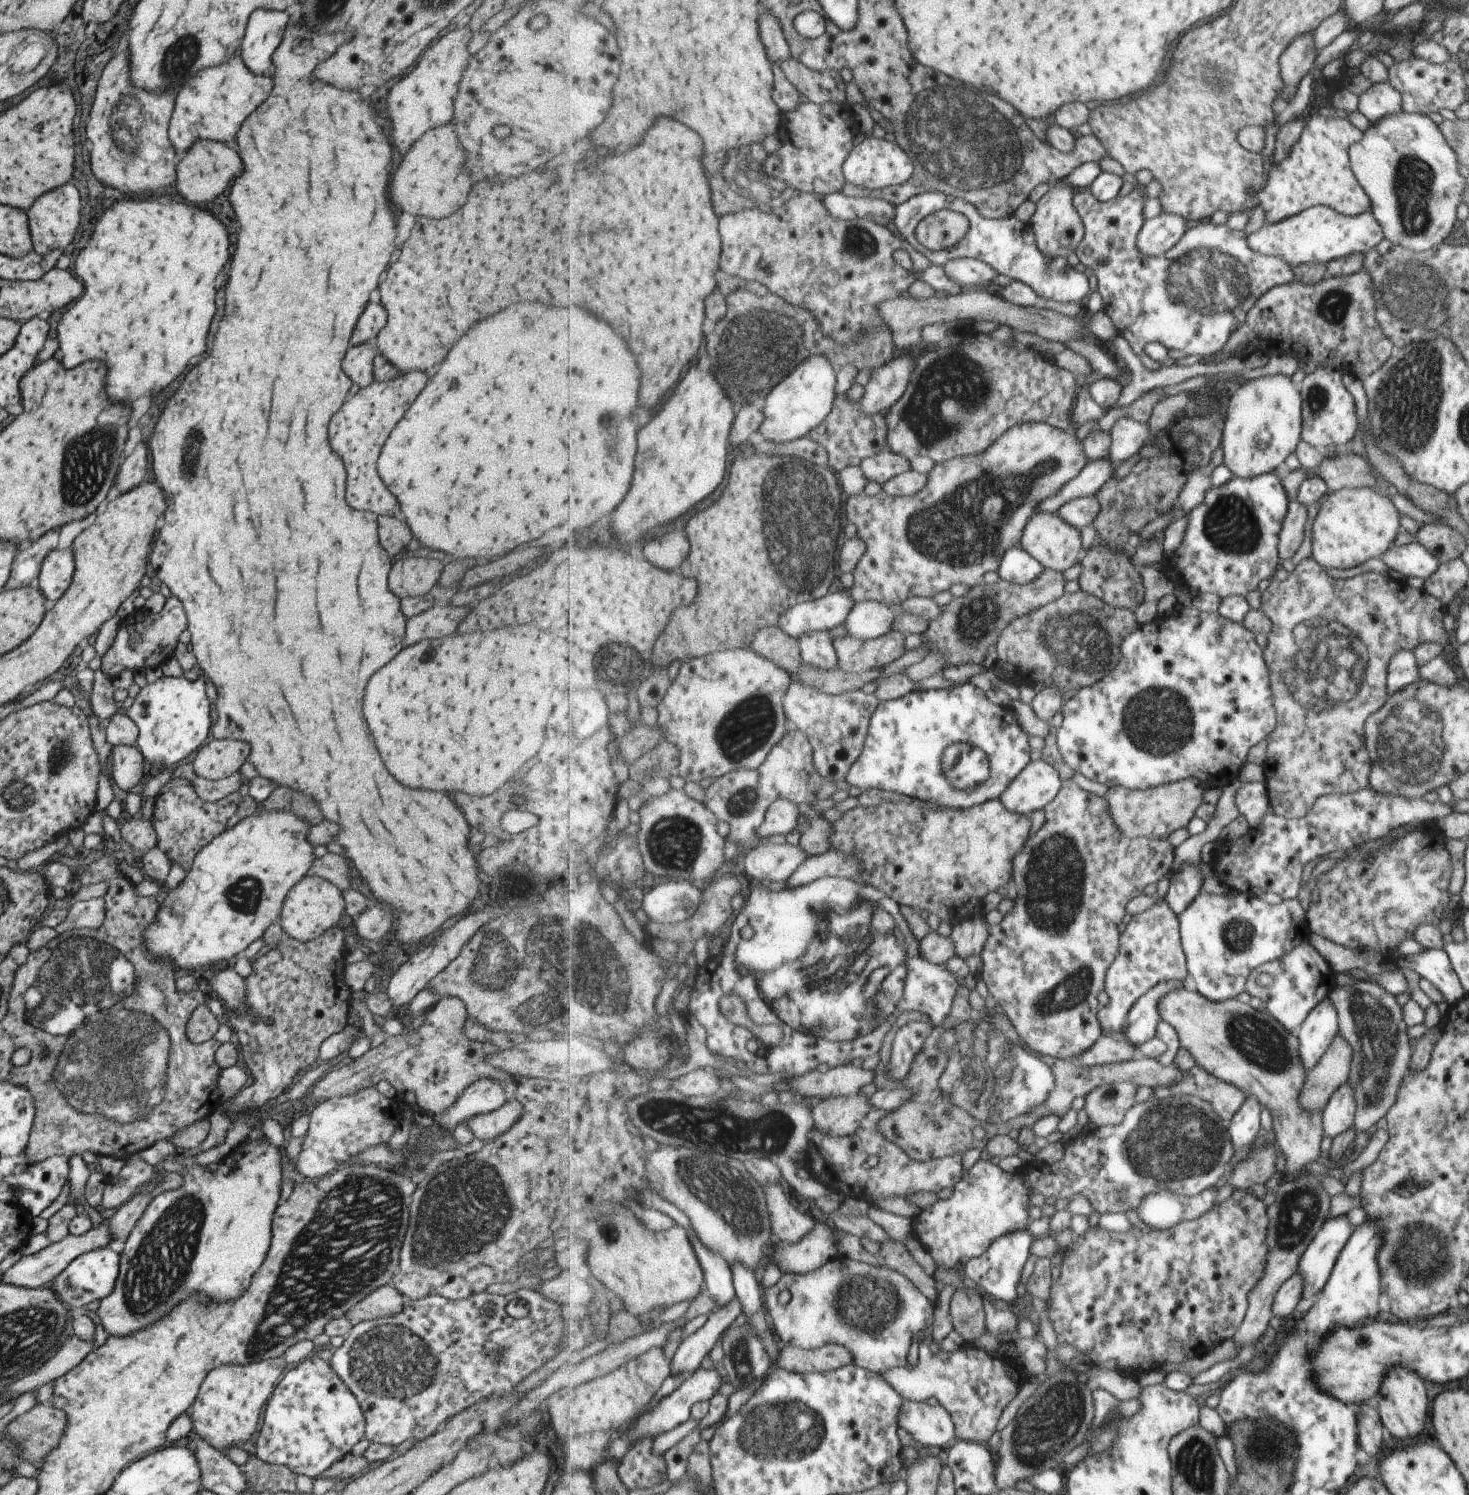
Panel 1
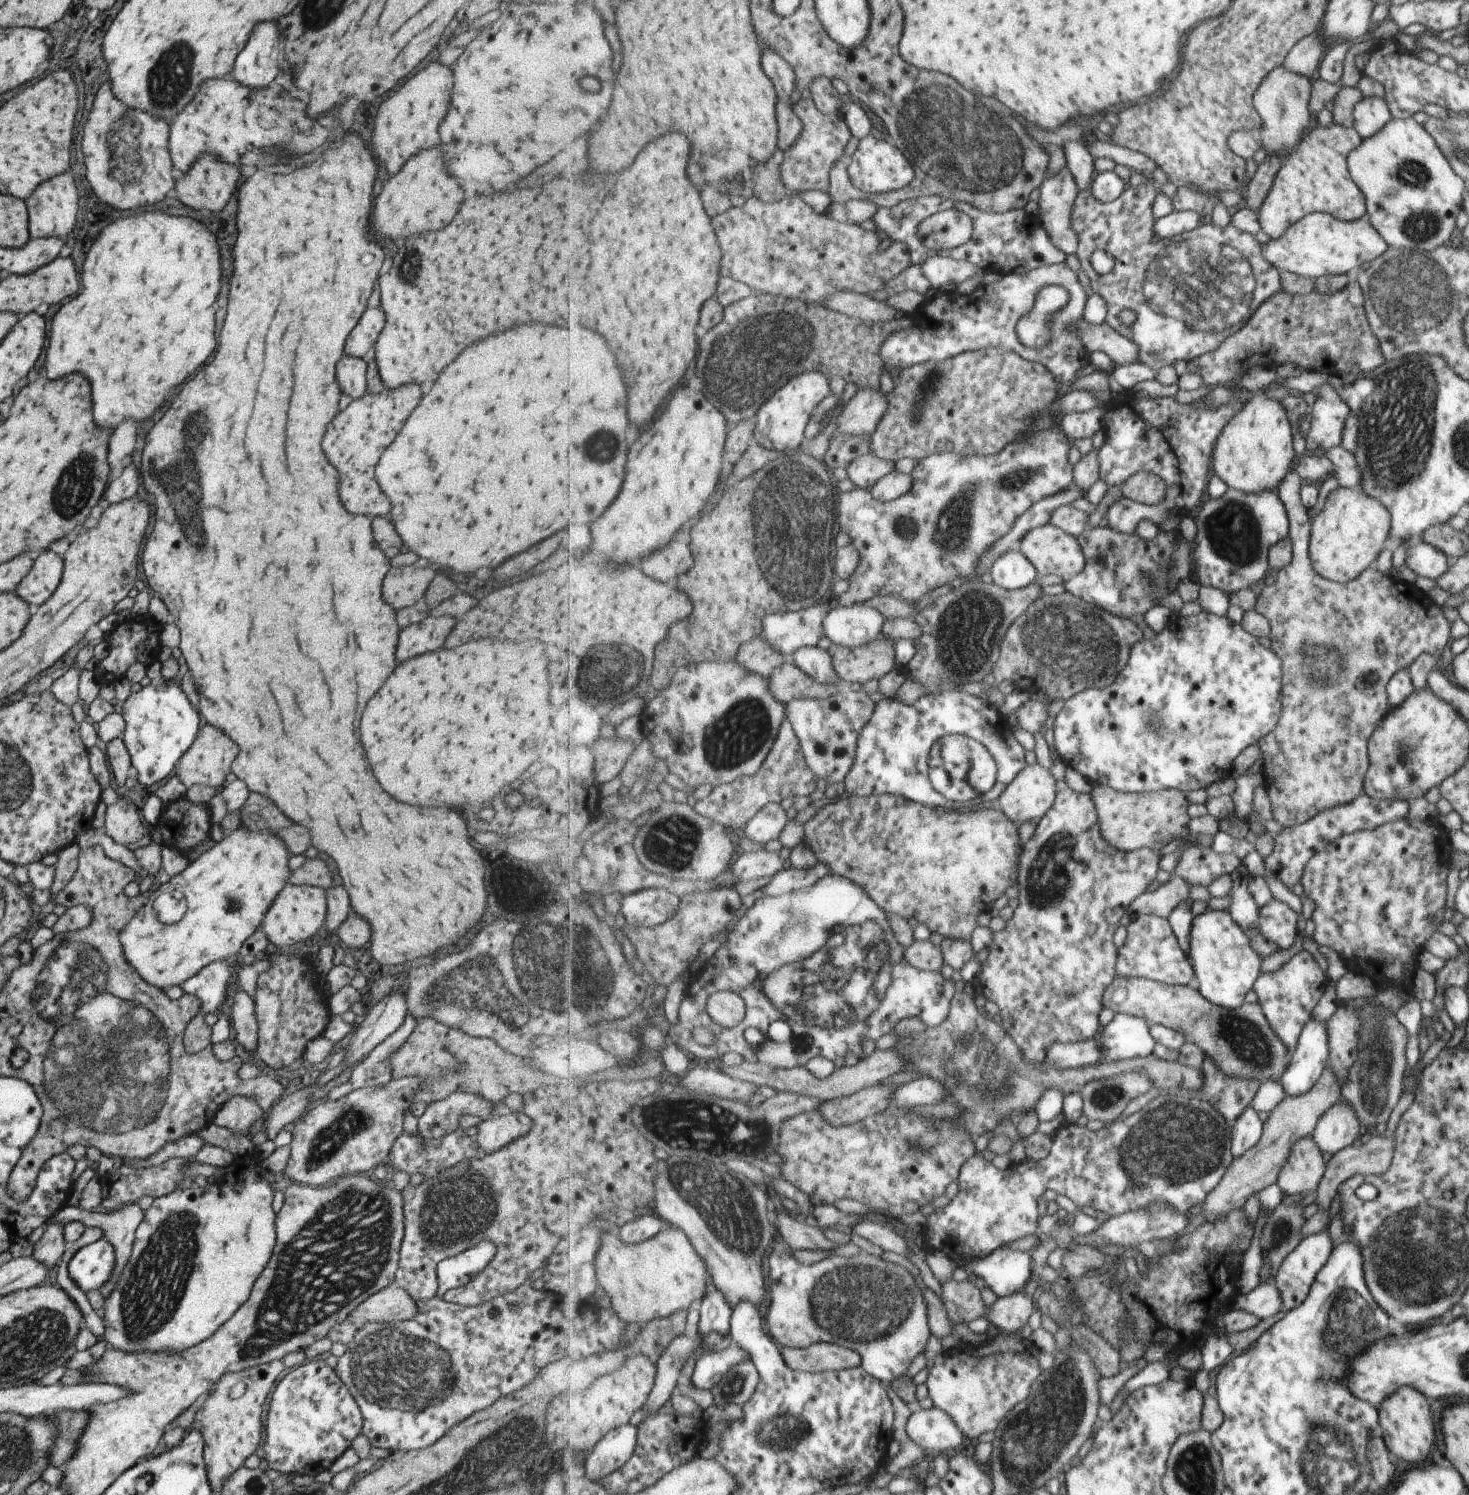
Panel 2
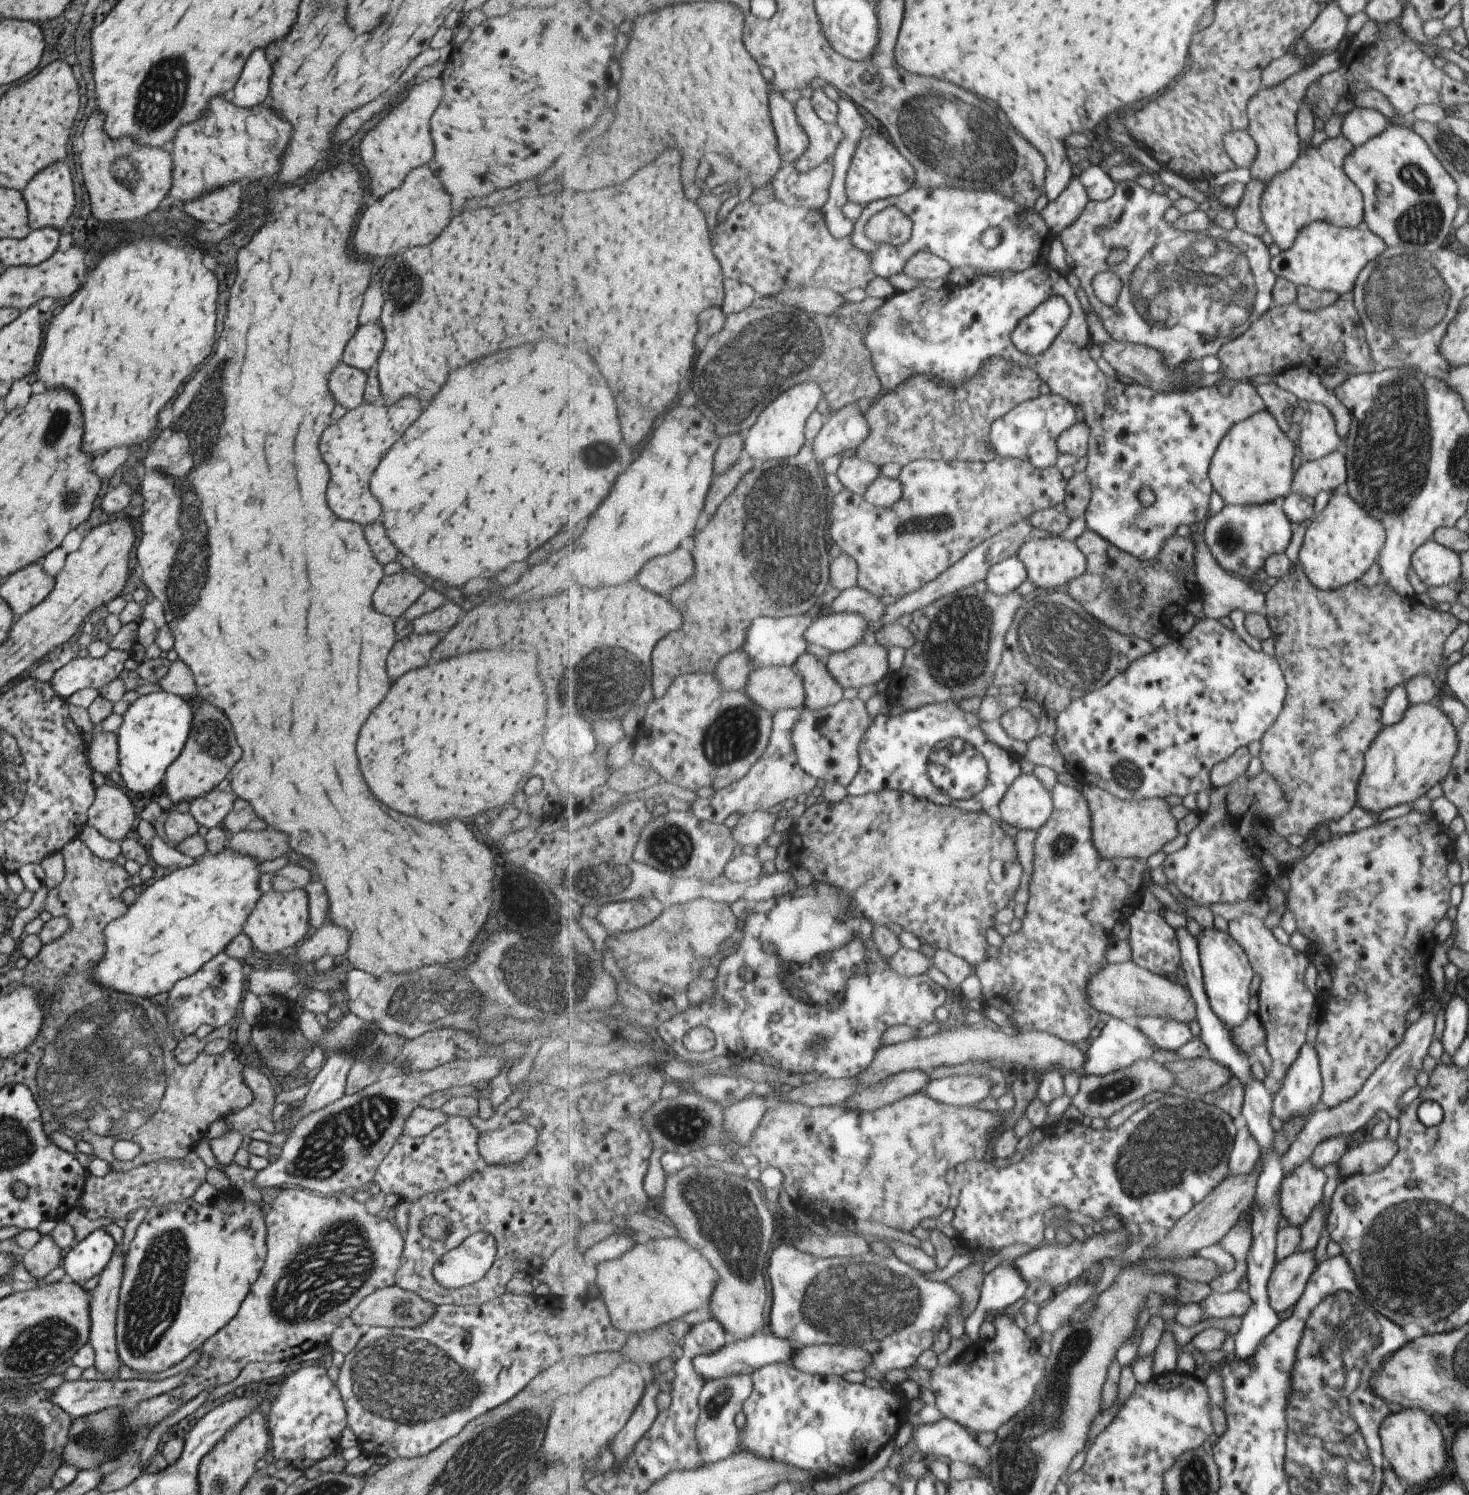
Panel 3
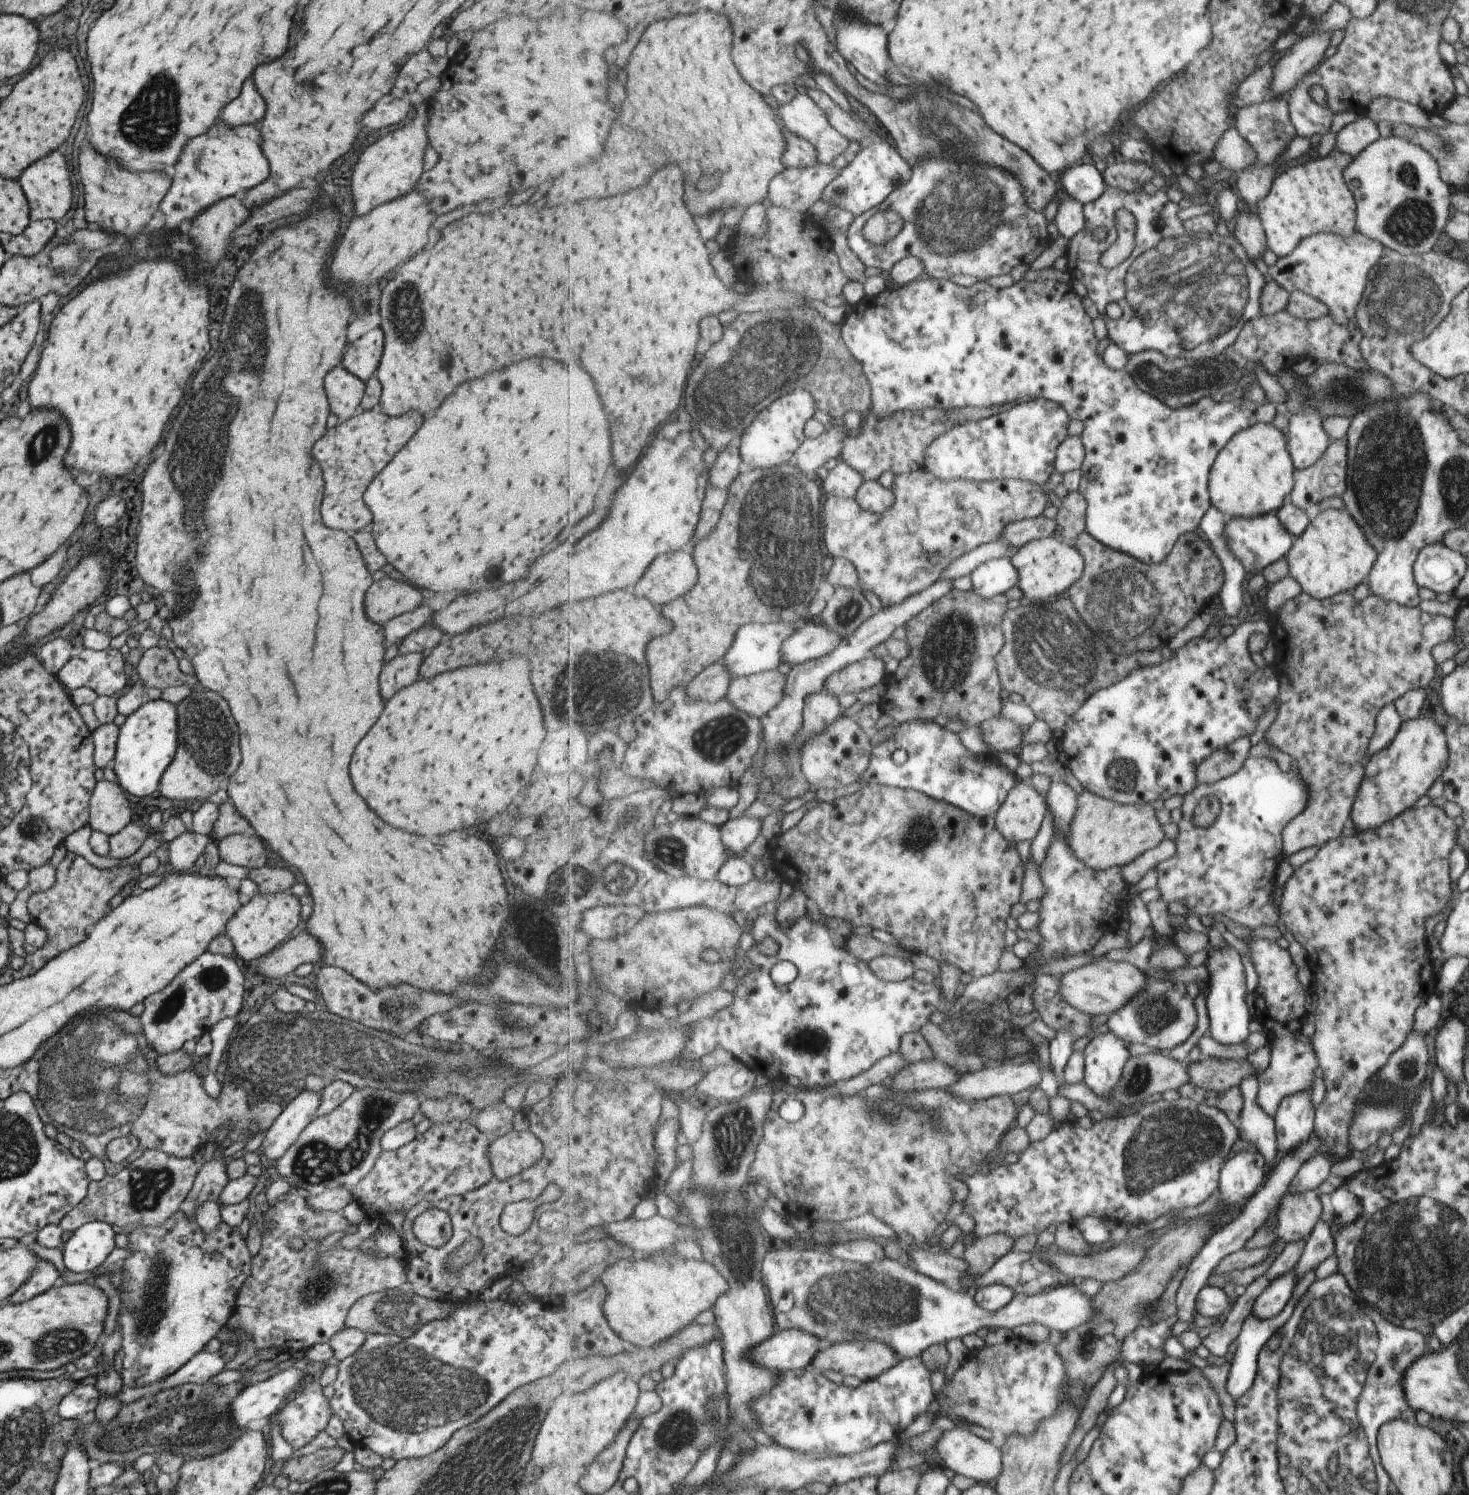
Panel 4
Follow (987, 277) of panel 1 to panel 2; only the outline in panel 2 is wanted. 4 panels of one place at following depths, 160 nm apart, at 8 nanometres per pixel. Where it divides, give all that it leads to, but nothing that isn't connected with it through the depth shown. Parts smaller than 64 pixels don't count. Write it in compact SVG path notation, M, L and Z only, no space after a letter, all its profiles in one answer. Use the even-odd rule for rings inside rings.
M942 254L927 259L922 265L924 273L933 288L941 288L945 284L961 284L977 272L984 272L983 268L968 260L957 260L953 257L945 257Z

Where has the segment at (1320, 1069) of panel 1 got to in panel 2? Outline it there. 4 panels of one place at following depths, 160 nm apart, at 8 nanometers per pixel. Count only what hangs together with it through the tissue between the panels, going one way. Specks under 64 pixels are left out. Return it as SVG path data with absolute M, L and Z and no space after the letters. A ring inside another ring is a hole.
M1325 1066L1315 1084L1307 1092L1298 1095L1284 1094L1279 1104L1262 1122L1259 1140L1238 1157L1233 1157L1232 1164L1227 1168L1228 1171L1221 1184L1208 1194L1205 1204L1201 1206L1203 1213L1205 1211L1205 1220L1212 1221L1217 1217L1224 1217L1236 1208L1241 1209L1251 1194L1258 1193L1269 1185L1275 1185L1277 1175L1287 1158L1289 1147L1298 1138L1309 1136L1321 1114L1340 1098L1340 1082L1329 1066Z

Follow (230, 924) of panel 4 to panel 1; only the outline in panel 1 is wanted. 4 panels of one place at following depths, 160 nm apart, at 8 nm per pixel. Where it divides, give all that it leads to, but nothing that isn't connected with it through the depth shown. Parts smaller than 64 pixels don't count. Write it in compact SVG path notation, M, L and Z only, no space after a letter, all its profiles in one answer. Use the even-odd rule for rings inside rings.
M317 876L304 877L293 888L289 888L288 892L285 892L277 922L283 935L305 943L336 926L339 918L344 915L343 908L345 904L343 904L341 892L333 884Z

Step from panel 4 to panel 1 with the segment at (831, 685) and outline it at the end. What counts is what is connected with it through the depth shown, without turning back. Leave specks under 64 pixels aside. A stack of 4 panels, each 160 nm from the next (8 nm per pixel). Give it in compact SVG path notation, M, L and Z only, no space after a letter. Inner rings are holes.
M892 631L880 638L857 640L853 636L841 636L834 640L838 655L838 667L846 673L863 673L886 667L901 658L907 651L906 635Z

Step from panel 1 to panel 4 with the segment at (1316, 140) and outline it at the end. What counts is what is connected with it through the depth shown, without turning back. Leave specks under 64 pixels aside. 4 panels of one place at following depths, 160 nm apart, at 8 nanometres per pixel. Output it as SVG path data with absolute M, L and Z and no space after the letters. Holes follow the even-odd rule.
M1333 149L1323 158L1309 159L1280 170L1271 182L1269 192L1256 205L1257 218L1263 230L1267 249L1277 258L1287 256L1302 239L1316 233L1351 236L1355 230L1355 202L1343 182L1342 172L1352 158Z

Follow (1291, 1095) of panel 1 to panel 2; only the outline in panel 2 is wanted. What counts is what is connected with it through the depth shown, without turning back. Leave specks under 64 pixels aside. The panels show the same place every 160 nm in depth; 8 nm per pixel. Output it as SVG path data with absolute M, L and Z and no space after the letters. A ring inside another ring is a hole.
M1117 976L1104 994L1104 1006L1113 1010L1115 1014L1121 1012L1146 1018L1151 1026L1162 1024L1184 1033L1187 1042L1197 1045L1206 1057L1211 1057L1215 1061L1221 1072L1234 1079L1252 1079L1259 1084L1266 1080L1277 1081L1289 1064L1289 1060L1286 1060L1286 1046L1268 1023L1257 1002L1243 1002L1237 1008L1226 1009L1207 1000L1195 984L1170 985L1161 981ZM1309 1137L1298 1138L1290 1147L1287 1158L1276 1178L1276 1185L1288 1194L1310 1193L1319 1186L1323 1178L1323 1158L1315 1140Z

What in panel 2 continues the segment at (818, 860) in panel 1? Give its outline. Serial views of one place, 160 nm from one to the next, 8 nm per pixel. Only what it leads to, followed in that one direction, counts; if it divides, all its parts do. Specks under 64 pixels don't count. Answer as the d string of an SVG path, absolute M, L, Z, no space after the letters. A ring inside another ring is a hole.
M817 863L813 868L800 869L789 867L773 876L773 879L760 888L763 894L771 897L781 897L797 890L805 889L816 884L821 878L831 875L830 866L825 863Z

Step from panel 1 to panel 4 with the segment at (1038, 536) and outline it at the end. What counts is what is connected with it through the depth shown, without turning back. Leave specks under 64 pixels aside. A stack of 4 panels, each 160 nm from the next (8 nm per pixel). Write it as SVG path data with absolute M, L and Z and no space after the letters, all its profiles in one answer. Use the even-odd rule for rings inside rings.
M1048 537L1029 542L1015 552L1012 564L1020 572L1018 587L1031 602L1047 601L1069 591L1083 576L1085 558L1073 546L1068 546L1059 537Z

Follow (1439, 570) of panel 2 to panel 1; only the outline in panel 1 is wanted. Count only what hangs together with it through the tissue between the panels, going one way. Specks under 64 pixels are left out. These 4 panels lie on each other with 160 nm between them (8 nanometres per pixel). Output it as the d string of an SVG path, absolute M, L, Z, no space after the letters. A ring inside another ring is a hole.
M1402 540L1380 557L1388 569L1403 575L1403 580L1416 577L1425 581L1439 568L1440 561L1415 540Z

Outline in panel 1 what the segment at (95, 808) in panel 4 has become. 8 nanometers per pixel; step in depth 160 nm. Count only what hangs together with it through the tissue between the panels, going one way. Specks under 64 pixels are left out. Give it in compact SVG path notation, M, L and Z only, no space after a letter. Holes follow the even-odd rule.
M133 819L118 821L120 840L118 841L123 848L131 851L144 853L156 846L156 834L150 821Z

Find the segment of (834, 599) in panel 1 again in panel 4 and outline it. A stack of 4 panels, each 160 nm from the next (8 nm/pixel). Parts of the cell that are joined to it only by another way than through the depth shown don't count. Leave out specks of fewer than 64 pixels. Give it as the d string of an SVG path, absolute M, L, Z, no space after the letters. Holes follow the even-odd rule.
M755 622L741 628L735 642L733 642L733 647L722 659L722 663L727 666L729 674L736 679L764 671L776 670L781 664L781 660L783 660L783 642L786 642L796 632L791 625L787 624L787 622Z

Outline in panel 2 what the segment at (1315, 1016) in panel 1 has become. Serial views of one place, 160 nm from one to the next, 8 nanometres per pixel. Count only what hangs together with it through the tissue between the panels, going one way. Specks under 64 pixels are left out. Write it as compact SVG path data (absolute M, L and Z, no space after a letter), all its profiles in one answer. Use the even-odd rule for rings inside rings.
M1309 1020L1297 1048L1289 1059L1289 1064L1280 1076L1278 1083L1285 1095L1298 1095L1307 1092L1319 1078L1320 1072L1328 1064L1328 1034L1326 1024Z

